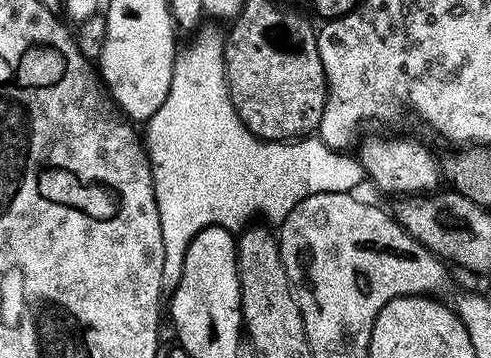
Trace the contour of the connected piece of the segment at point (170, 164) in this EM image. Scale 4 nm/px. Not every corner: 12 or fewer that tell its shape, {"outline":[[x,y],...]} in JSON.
{"outline":[[198,28],[147,123],[162,290],[208,225],[353,193],[356,156],[260,141]]}

